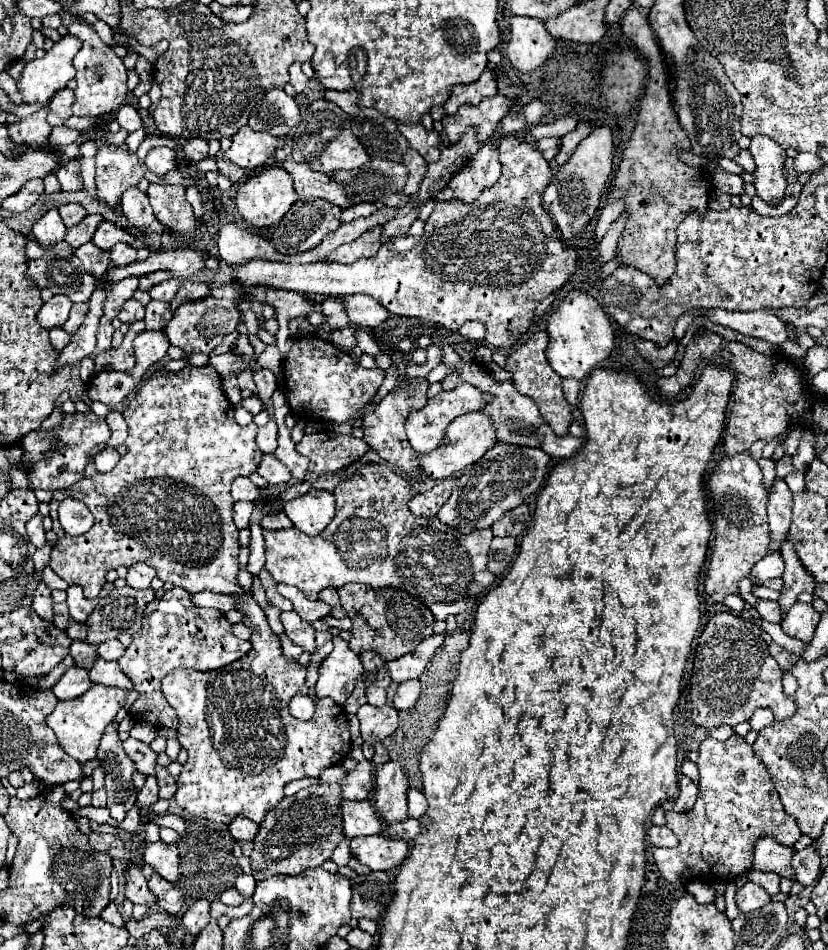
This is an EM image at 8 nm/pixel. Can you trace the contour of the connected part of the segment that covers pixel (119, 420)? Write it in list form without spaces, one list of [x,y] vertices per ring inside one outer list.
[[[111,410],[111,412],[105,416],[105,420],[107,420],[109,428],[111,428],[111,438],[109,438],[107,446],[123,444],[123,442],[125,442],[125,438],[127,438],[127,432],[129,432],[127,422],[125,422],[125,418],[123,418],[123,414],[121,414],[121,412],[117,412],[117,410]]]

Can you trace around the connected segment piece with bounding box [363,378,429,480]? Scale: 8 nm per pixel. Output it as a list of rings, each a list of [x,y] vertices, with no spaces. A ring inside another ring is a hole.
[[[413,378],[413,380],[399,380],[397,388],[393,388],[371,412],[365,414],[363,418],[363,440],[387,462],[391,462],[395,468],[399,468],[403,474],[413,476],[415,480],[417,474],[421,472],[417,460],[415,460],[415,450],[411,448],[407,434],[405,434],[405,418],[411,410],[423,408],[423,404],[427,402],[427,388],[429,384],[425,382],[425,378]],[[409,392],[413,392],[413,396],[409,396]]]

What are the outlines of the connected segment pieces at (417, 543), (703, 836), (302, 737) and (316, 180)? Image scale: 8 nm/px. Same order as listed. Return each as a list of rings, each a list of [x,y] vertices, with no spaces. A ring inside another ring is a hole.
[[[369,462],[359,466],[353,476],[349,476],[333,488],[333,496],[337,502],[335,518],[321,534],[307,536],[299,532],[295,526],[287,530],[263,532],[267,556],[265,568],[273,574],[275,582],[297,586],[311,600],[315,600],[317,594],[327,586],[339,590],[349,582],[359,582],[371,586],[373,590],[397,588],[411,594],[413,598],[433,596],[433,602],[445,602],[453,608],[467,608],[497,580],[497,576],[487,570],[487,552],[493,540],[493,532],[491,528],[485,528],[463,536],[451,526],[441,524],[439,518],[417,518],[409,510],[409,500],[417,494],[417,490],[417,482],[403,478],[387,464]]]
[[[733,734],[725,742],[705,738],[699,746],[699,798],[689,812],[667,812],[665,826],[679,836],[677,848],[653,848],[661,876],[673,884],[686,886],[694,879],[733,880],[751,870],[753,844],[759,836],[771,836],[793,846],[799,838],[795,816],[787,814],[775,792],[767,768],[753,756],[751,744]]]
[[[251,598],[247,604],[239,604],[245,624],[253,628],[253,648],[227,668],[211,672],[175,670],[163,678],[163,696],[177,710],[179,716],[179,744],[189,752],[183,772],[177,776],[177,804],[193,816],[207,818],[213,822],[229,824],[235,814],[243,814],[253,822],[261,822],[263,816],[273,810],[283,798],[283,788],[291,780],[319,776],[325,768],[341,764],[349,750],[349,724],[343,708],[335,706],[333,700],[317,698],[313,688],[305,686],[305,668],[297,660],[287,660],[281,652],[277,634],[271,630],[263,608]],[[295,694],[307,694],[315,702],[315,716],[307,722],[295,720],[289,714],[289,700]]]
[[[285,158],[281,166],[291,174],[299,198],[313,196],[313,198],[323,198],[331,204],[339,204],[341,208],[351,206],[347,200],[347,192],[343,192],[329,176],[321,172],[311,172],[311,168],[307,168],[305,164],[297,164],[293,158]]]

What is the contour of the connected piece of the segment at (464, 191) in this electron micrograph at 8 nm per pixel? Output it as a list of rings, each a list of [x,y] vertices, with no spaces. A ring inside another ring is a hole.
[[[487,140],[477,154],[473,154],[467,164],[451,178],[447,188],[443,188],[435,200],[453,200],[459,198],[463,202],[473,202],[479,192],[499,178],[501,164],[499,164],[499,140],[493,144]]]

